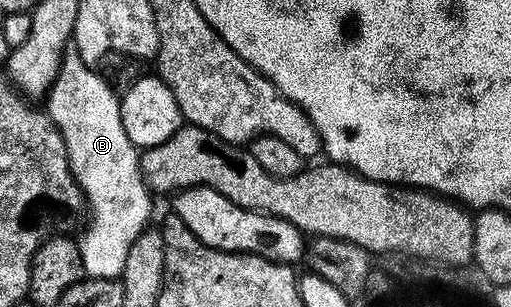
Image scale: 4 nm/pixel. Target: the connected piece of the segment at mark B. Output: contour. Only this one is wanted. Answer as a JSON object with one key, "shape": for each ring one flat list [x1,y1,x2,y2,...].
{"shape":[[67,48,62,57,62,66,54,80,48,94,48,112,54,120,54,125,64,139,64,147,68,151,68,163,76,183,82,188,86,196,90,226,86,234,78,241,78,250,82,256,82,267,88,277,116,277,121,278,124,259,128,255,128,247,136,240,136,235,150,224,151,190,146,187,146,180,142,177,140,151,128,139,124,131,124,123,120,123,120,97,115,93,109,81,101,72,80,59,78,50]]}

